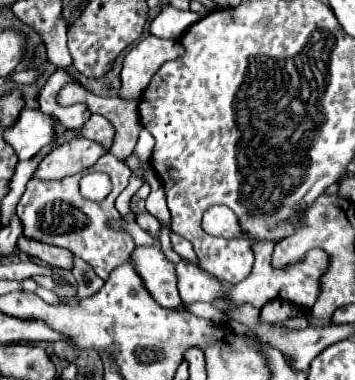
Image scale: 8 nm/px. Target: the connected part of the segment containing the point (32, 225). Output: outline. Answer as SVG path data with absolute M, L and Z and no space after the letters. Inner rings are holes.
M105 154L103 158L99 158L93 168L89 168L81 174L75 174L75 176L67 176L63 180L45 182L45 180L31 178L31 182L27 184L27 190L17 206L17 216L23 224L23 236L35 238L39 242L77 240L77 242L45 242L45 244L59 244L63 248L69 248L75 256L83 258L95 270L97 276L107 280L109 272L115 266L127 262L131 252L135 250L135 242L129 234L115 232L107 224L109 218L119 218L119 212L115 210L115 200L117 200L119 192L123 192L127 188L129 178L131 178L131 170L111 154ZM89 172L105 172L111 178L113 188L107 194L107 198L103 198L101 202L85 200L79 192L79 180Z

